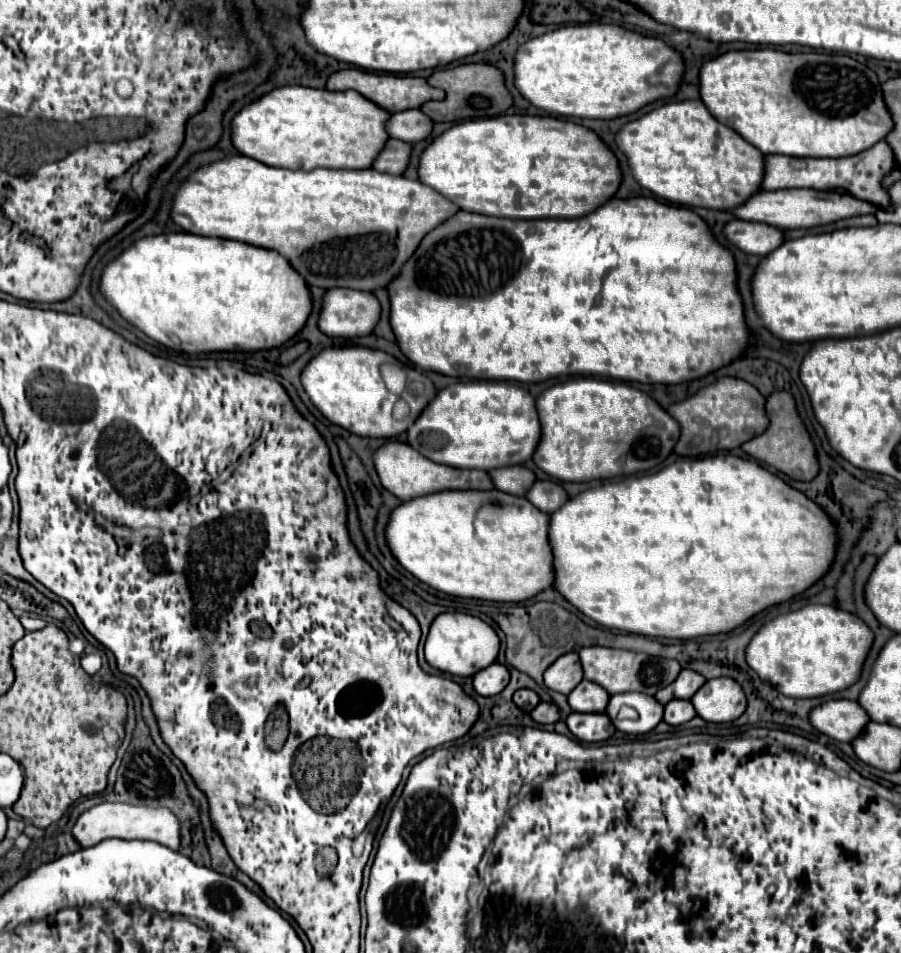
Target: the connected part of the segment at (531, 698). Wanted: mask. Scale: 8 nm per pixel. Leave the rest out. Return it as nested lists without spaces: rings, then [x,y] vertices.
[[[519,689],[519,691],[513,695],[513,701],[515,701],[515,705],[517,705],[521,711],[531,713],[531,711],[537,707],[539,697],[537,697],[537,693],[531,691],[531,689]]]

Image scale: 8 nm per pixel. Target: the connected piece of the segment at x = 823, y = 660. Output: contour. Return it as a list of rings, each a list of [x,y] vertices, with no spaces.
[[[805,605],[799,611],[789,611],[767,621],[749,641],[745,649],[745,659],[747,665],[759,675],[759,679],[771,683],[771,687],[775,687],[779,693],[795,699],[821,697],[841,691],[857,681],[871,643],[873,633],[857,615],[831,605]]]

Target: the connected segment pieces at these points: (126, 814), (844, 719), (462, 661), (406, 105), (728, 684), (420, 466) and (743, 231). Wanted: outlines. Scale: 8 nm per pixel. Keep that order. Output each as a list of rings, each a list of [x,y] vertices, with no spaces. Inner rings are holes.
[[[101,803],[91,807],[77,819],[73,835],[81,847],[93,847],[103,839],[117,837],[117,839],[151,839],[177,851],[181,841],[179,819],[169,809],[147,807],[147,805],[123,805],[123,803]]]
[[[829,699],[809,713],[809,723],[835,741],[853,741],[869,723],[867,713],[857,701]]]
[[[441,613],[431,623],[431,629],[425,641],[427,663],[439,671],[461,675],[461,677],[471,677],[477,671],[485,669],[497,659],[497,653],[499,653],[499,637],[493,631],[493,627],[465,613]]]
[[[343,69],[343,71],[335,71],[329,75],[325,87],[329,91],[347,91],[353,89],[357,93],[361,93],[365,99],[373,101],[375,105],[383,107],[389,113],[399,113],[405,109],[419,109],[425,101],[431,99],[443,99],[445,93],[441,89],[435,89],[431,85],[427,85],[425,79],[421,77],[397,77],[397,75],[387,75],[387,73],[367,73],[361,69]]]
[[[719,677],[707,681],[695,697],[691,697],[695,711],[701,719],[711,723],[735,721],[747,705],[743,689],[729,677]]]
[[[391,441],[391,443],[381,445],[379,449],[373,451],[373,465],[375,465],[381,485],[401,501],[413,499],[419,495],[427,495],[427,493],[435,493],[441,489],[443,491],[445,489],[493,489],[493,483],[491,483],[487,471],[457,469],[457,467],[433,463],[427,457],[423,457],[421,453],[417,453],[415,449],[411,449],[407,443]]]
[[[739,219],[729,221],[723,227],[723,235],[741,251],[753,255],[767,255],[771,253],[771,249],[777,249],[783,243],[781,229],[767,223],[751,223]]]

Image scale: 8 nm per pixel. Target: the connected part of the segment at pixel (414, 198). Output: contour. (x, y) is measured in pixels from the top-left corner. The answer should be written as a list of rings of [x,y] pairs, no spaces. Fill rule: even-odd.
[[[233,155],[195,169],[175,191],[169,215],[183,231],[235,239],[277,251],[305,279],[307,285],[321,289],[351,287],[359,291],[373,291],[377,287],[385,287],[399,273],[399,267],[407,261],[407,257],[413,255],[421,237],[455,211],[457,207],[431,187],[399,175],[375,173],[375,169],[293,171],[269,167],[245,155]]]

